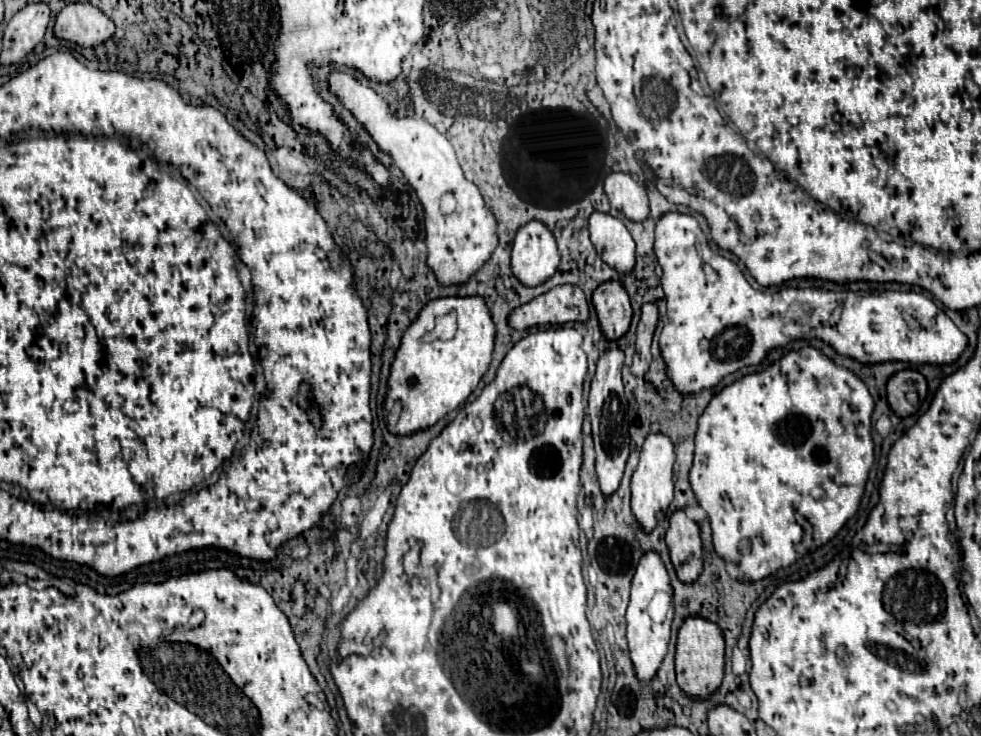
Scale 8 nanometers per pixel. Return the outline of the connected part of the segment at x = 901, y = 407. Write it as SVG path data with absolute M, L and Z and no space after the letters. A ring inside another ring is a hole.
M903 369L887 381L887 401L899 417L909 417L915 413L915 407L907 401L909 391L915 391L921 399L927 397L927 381L919 371Z

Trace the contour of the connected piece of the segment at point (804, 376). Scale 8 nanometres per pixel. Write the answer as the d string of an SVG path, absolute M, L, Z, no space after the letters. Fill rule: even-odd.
M803 347L799 351L789 351L779 361L769 365L765 371L745 375L745 377L733 381L731 385L723 387L717 395L713 395L707 409L699 417L699 427L697 427L697 435L695 435L695 461L693 461L691 473L689 473L689 481L691 481L691 487L695 491L695 497L699 499L699 505L709 515L715 551L721 557L725 557L725 561L737 563L737 567L743 571L741 579L757 581L757 579L763 579L763 577L775 573L781 567L795 563L813 545L823 545L831 537L835 537L835 533L845 525L845 521L857 511L865 483L867 483L869 469L873 465L871 413L873 413L873 397L869 395L865 383L855 373L851 373L849 369L835 365L829 357L825 357L815 347ZM799 519L805 519L811 525L811 539L809 541L803 539L805 531L803 531Z

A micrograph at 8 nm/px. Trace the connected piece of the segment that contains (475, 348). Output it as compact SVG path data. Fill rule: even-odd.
M481 295L473 297L439 297L429 301L419 317L411 323L401 339L401 347L395 355L389 373L389 393L385 399L385 409L391 409L395 401L401 401L403 413L393 429L397 435L409 435L435 425L449 411L457 409L475 391L481 377L487 373L491 363L491 353L495 347L495 323L491 319L489 307ZM457 311L457 333L449 341L421 341L427 329L435 327L435 319Z

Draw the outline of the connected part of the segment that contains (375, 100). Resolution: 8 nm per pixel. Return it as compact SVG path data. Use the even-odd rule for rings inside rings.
M333 69L327 77L329 93L335 95L341 105L353 113L353 117L367 129L381 151L389 153L393 163L403 171L407 183L417 191L417 197L425 211L429 267L435 271L441 285L453 285L467 281L493 253L497 245L495 219L487 211L479 189L465 179L455 149L429 121L415 115L399 117L391 105L369 85L361 83L351 71ZM445 195L453 195L457 205L451 213L441 211Z

